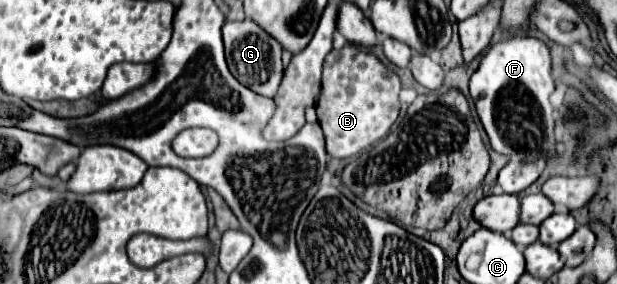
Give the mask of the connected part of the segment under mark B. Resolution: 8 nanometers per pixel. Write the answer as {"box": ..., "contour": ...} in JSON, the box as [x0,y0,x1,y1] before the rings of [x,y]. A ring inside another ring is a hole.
{"box":[315,43,401,157],"contour":[[[351,43],[333,49],[325,59],[323,85],[325,89],[321,87],[319,99],[321,105],[317,103],[315,109],[331,157],[353,157],[365,147],[371,147],[389,133],[391,125],[399,117],[401,81],[371,51],[359,49]]]}

